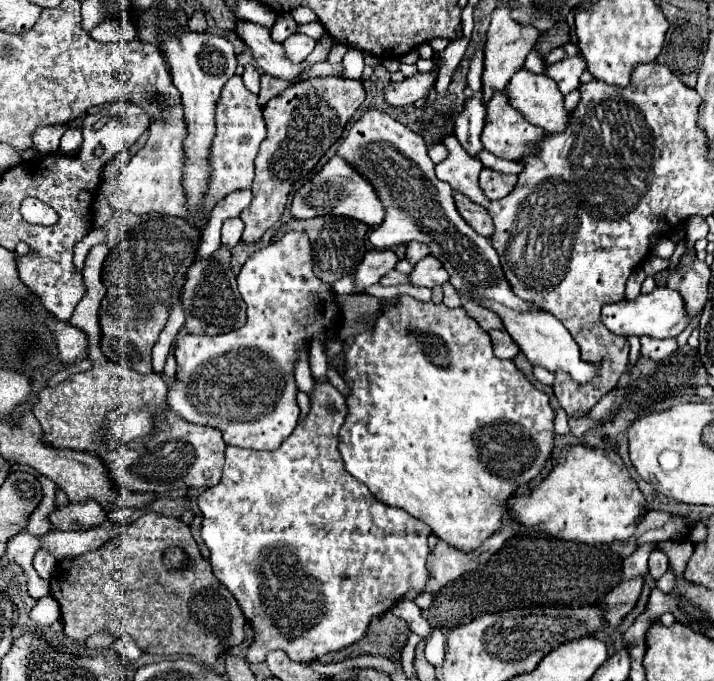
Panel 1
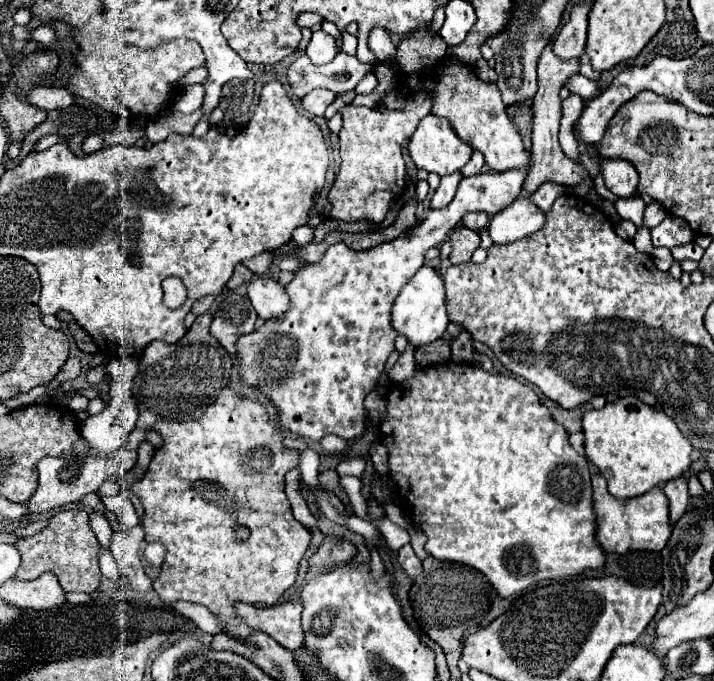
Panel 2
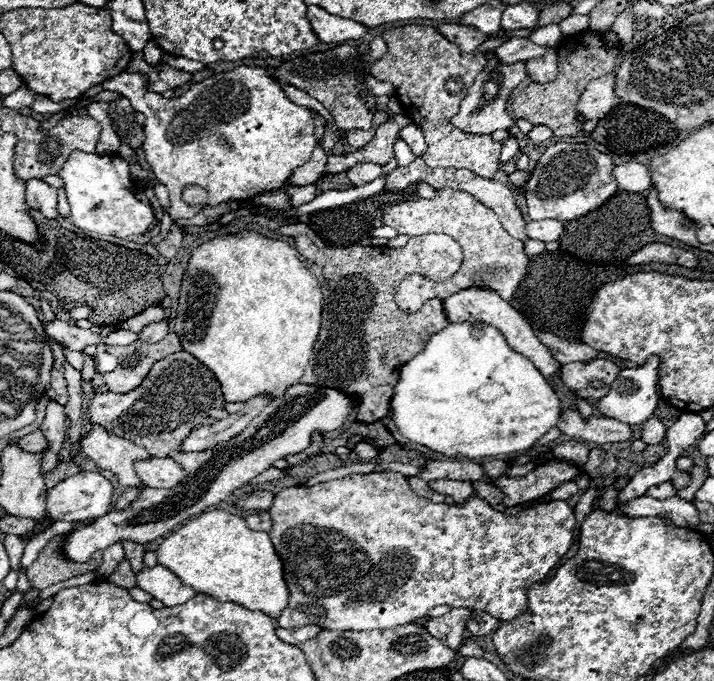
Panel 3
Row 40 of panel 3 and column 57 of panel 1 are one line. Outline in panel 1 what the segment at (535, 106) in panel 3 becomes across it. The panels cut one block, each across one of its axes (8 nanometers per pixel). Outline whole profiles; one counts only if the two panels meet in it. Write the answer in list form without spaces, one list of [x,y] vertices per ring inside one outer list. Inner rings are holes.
[[[156,512],[142,514],[124,536],[102,548],[60,560],[50,578],[50,596],[60,604],[64,634],[78,642],[94,632],[110,632],[116,638],[124,632],[146,654],[188,654],[212,664],[224,650],[244,640],[242,610],[212,574],[188,524]],[[168,548],[182,548],[192,558],[192,568],[168,568],[164,564]]]

